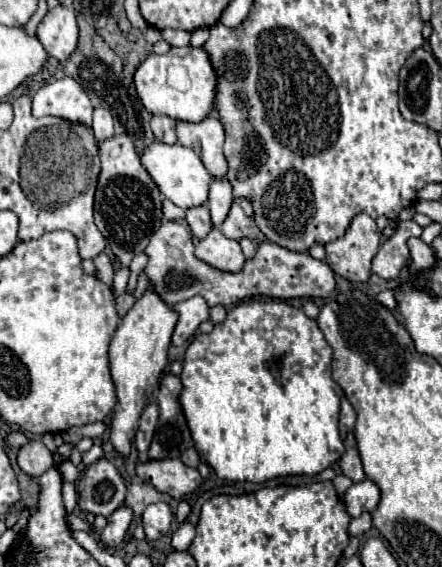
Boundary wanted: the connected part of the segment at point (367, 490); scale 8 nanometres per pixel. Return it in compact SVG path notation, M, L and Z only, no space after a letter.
M363 480L353 484L345 494L343 494L347 512L353 518L359 518L363 512L373 512L375 506L379 504L379 488L371 480Z

